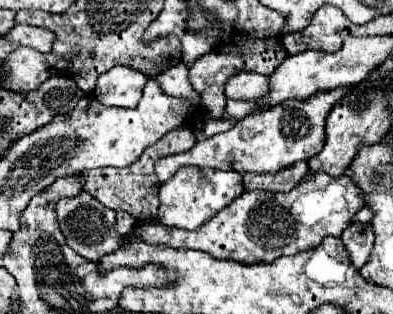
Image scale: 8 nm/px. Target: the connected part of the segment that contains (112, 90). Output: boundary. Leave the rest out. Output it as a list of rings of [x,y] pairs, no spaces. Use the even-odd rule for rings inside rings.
[[[114,67],[98,77],[94,97],[106,105],[136,105],[148,77],[130,67]]]

